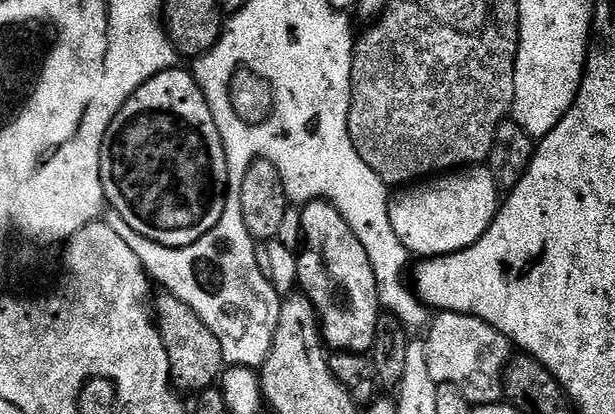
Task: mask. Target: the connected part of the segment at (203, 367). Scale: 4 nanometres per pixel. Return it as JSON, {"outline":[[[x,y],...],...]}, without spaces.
{"outline":[[[162,294],[158,300],[156,323],[158,333],[161,334],[162,341],[168,350],[173,383],[183,393],[191,392],[191,394],[215,387],[224,371],[222,347],[216,334],[212,334],[212,330],[208,330],[208,326],[204,326],[202,319],[184,302],[180,302],[180,298],[169,294]]]}

